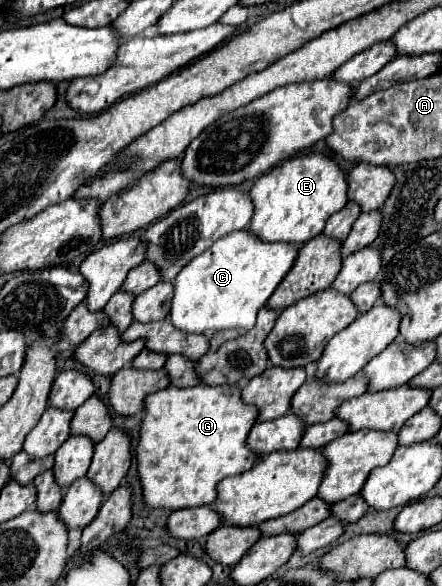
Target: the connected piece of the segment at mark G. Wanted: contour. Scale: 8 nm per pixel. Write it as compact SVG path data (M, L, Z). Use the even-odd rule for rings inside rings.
M198 383L188 389L166 387L144 399L144 417L136 445L142 499L150 509L186 509L210 505L216 485L224 477L252 469L256 457L246 447L256 409L240 401L236 385L210 387Z

